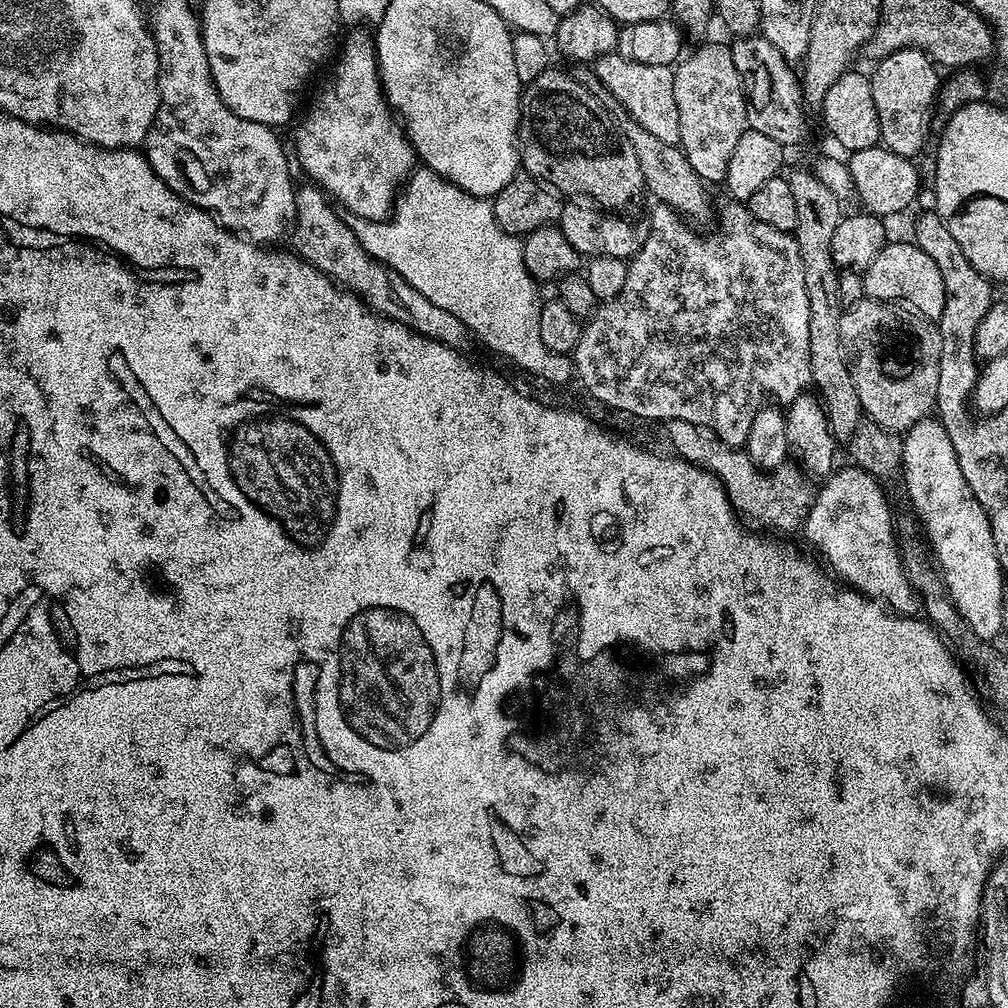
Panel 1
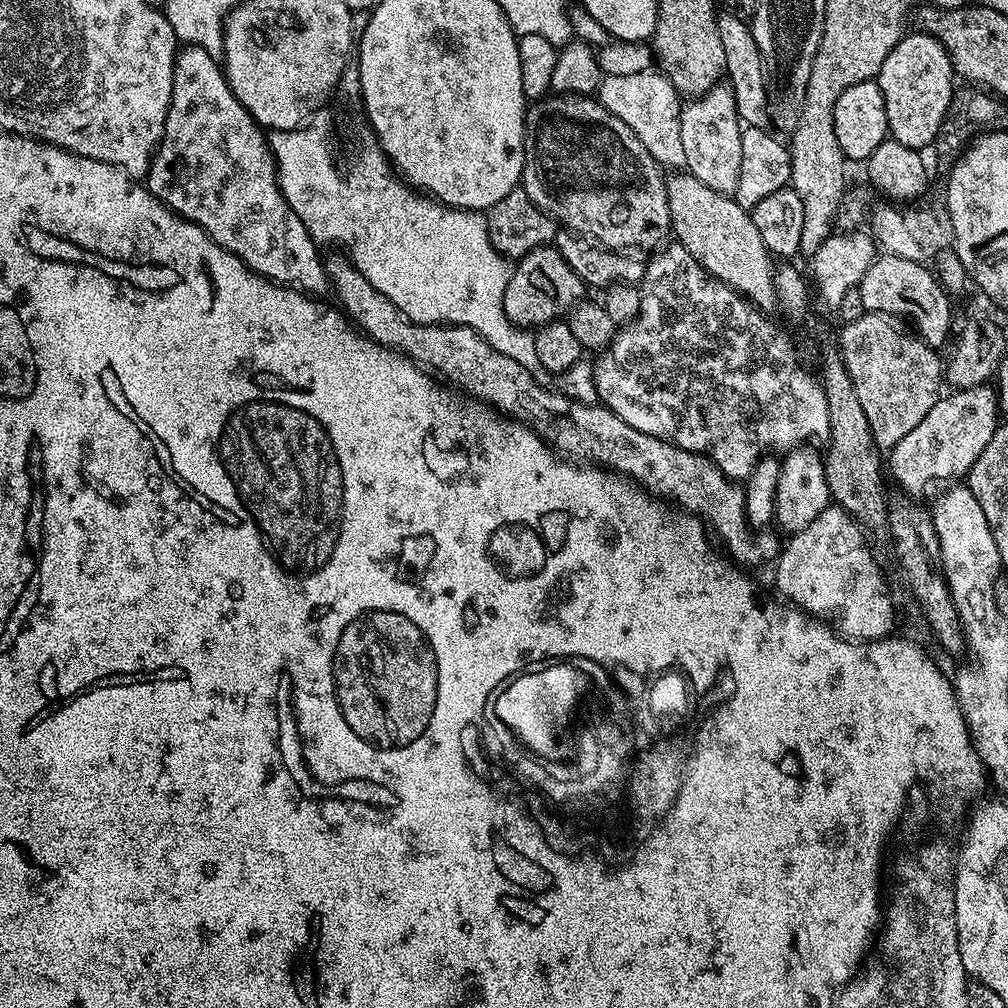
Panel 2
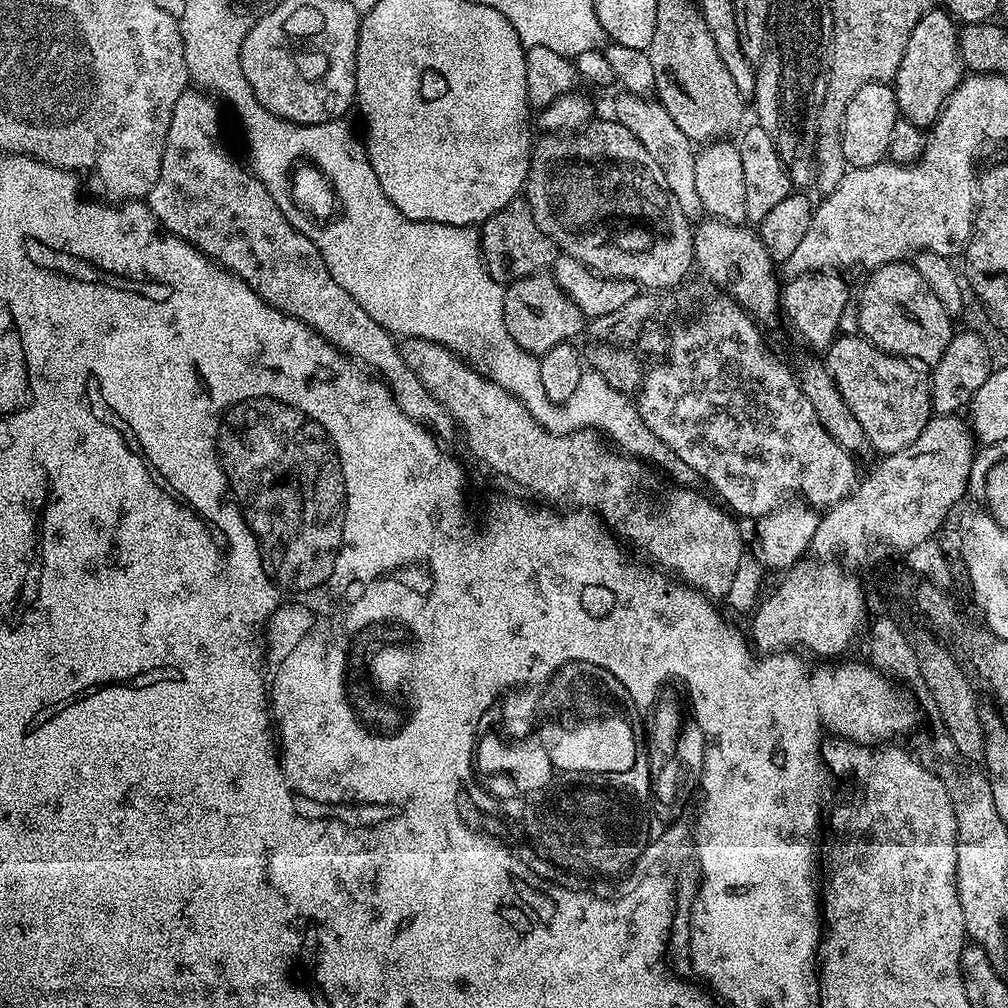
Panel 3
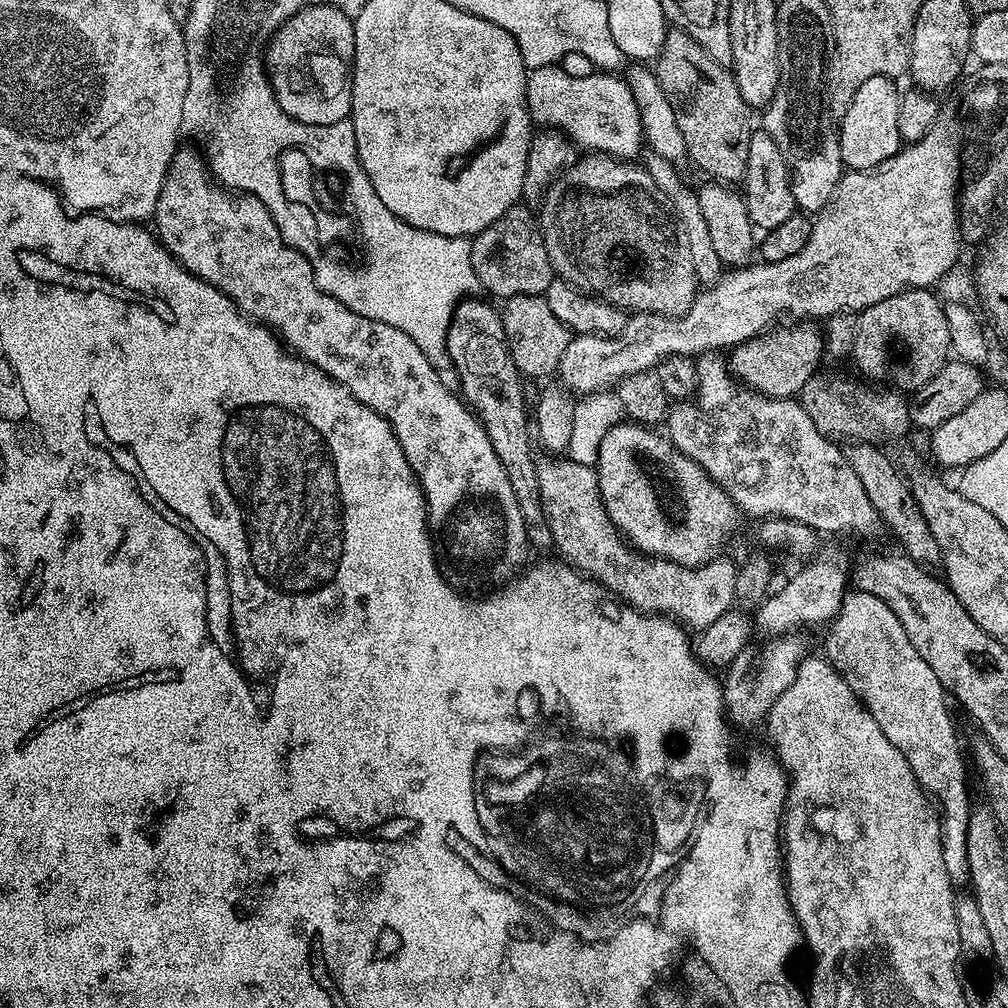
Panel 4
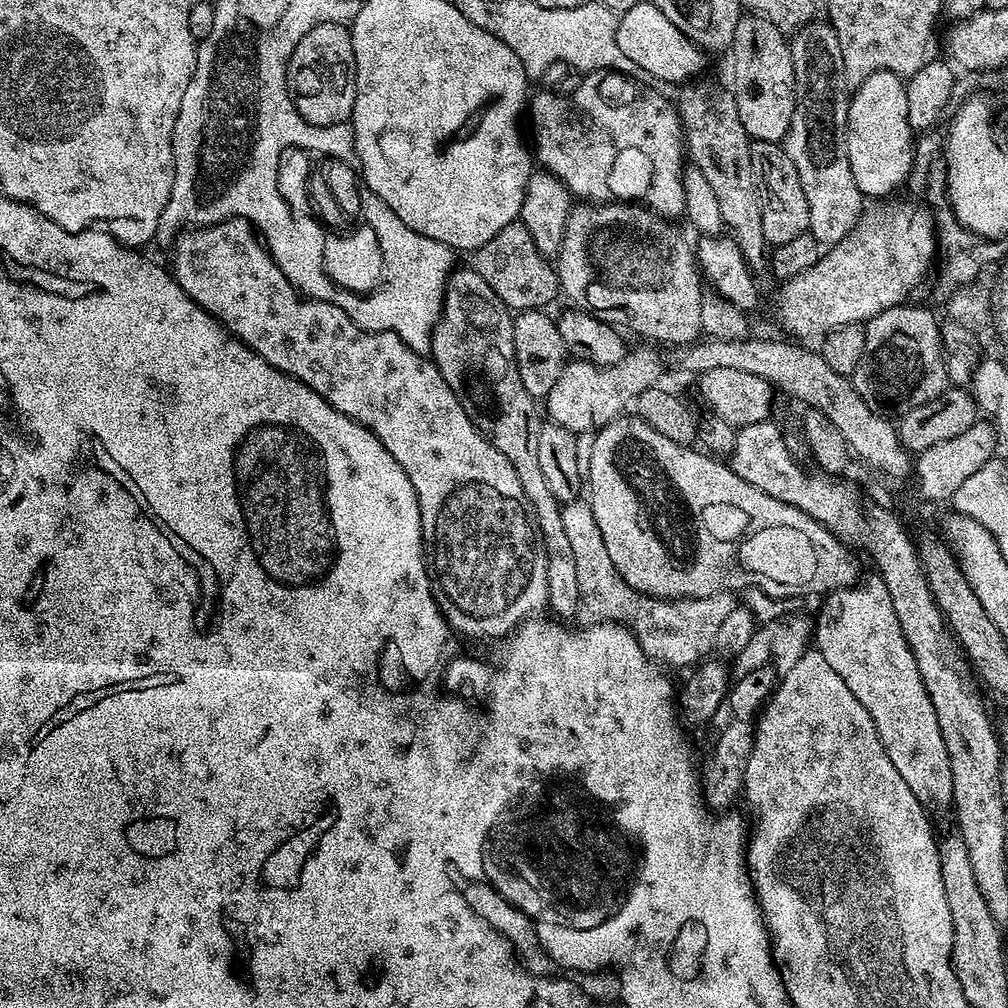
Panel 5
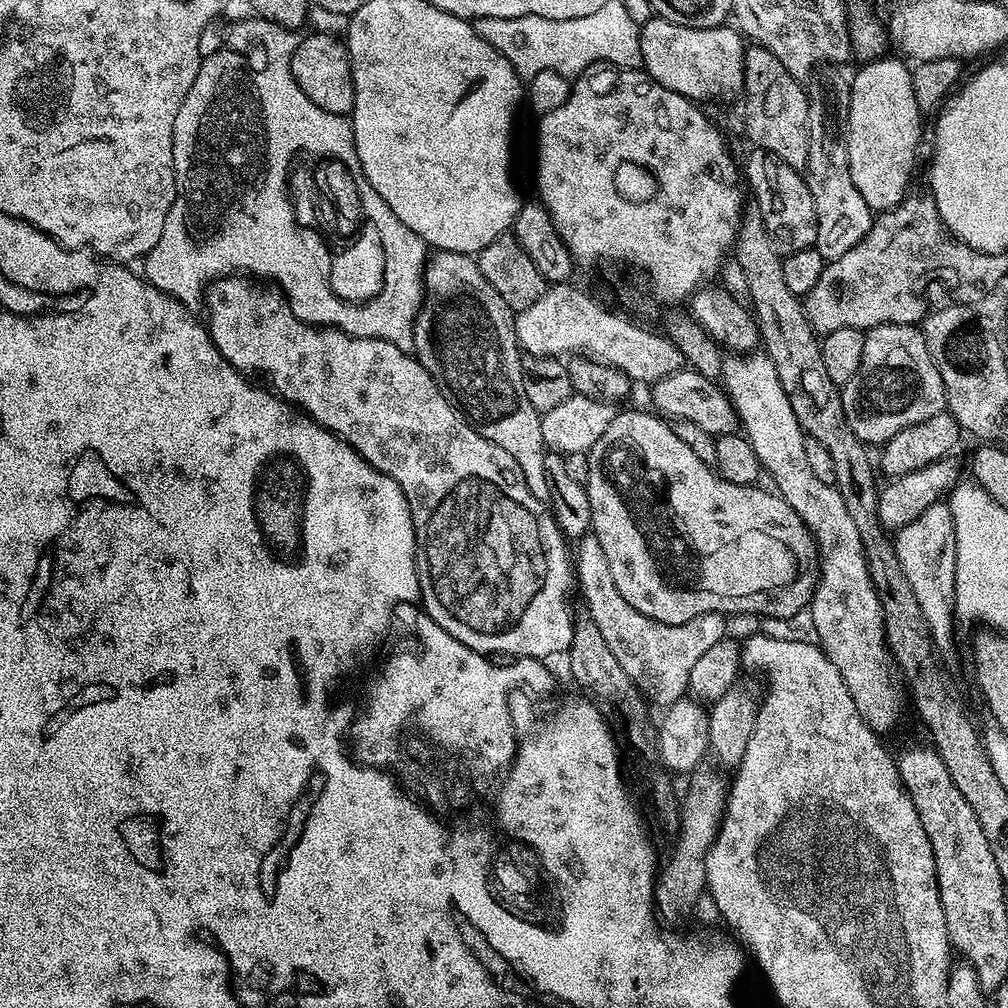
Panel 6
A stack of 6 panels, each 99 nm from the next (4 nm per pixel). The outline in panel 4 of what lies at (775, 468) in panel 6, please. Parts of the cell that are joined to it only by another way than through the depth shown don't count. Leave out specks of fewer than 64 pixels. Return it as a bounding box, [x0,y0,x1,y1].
[823,591,974,885]

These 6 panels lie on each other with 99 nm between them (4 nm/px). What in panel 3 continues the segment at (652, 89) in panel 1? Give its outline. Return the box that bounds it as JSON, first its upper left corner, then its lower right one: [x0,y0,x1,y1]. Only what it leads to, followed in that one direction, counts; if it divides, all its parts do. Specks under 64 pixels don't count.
[614,94,704,222]

